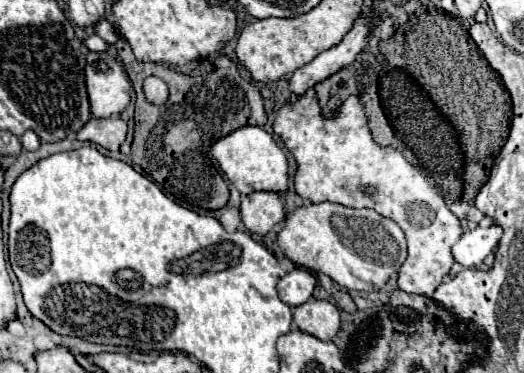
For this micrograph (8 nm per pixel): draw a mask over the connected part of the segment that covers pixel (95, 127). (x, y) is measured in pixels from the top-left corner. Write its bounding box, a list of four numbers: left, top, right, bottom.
[76,116,126,150]

